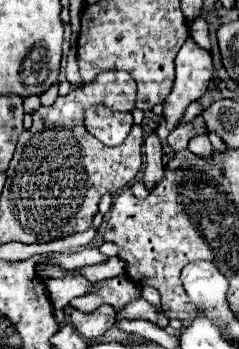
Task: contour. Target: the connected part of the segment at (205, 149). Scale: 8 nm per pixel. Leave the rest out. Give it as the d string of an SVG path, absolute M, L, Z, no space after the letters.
M206 134L192 138L188 150L194 152L196 156L212 156L212 152L214 152L214 148L212 148L212 144L210 144L210 140L208 140Z

